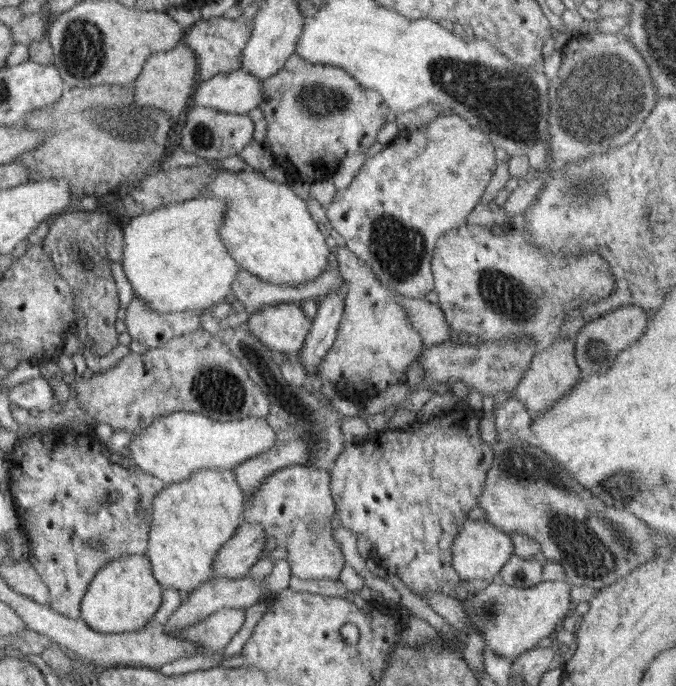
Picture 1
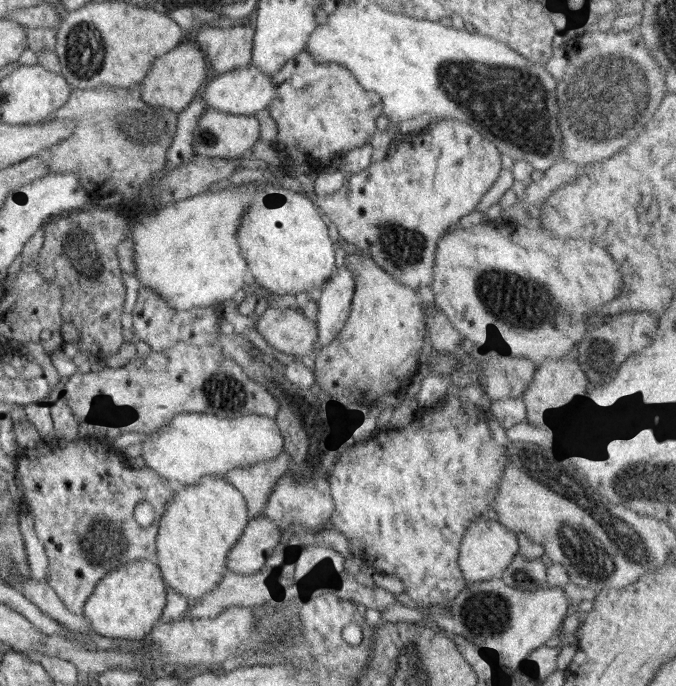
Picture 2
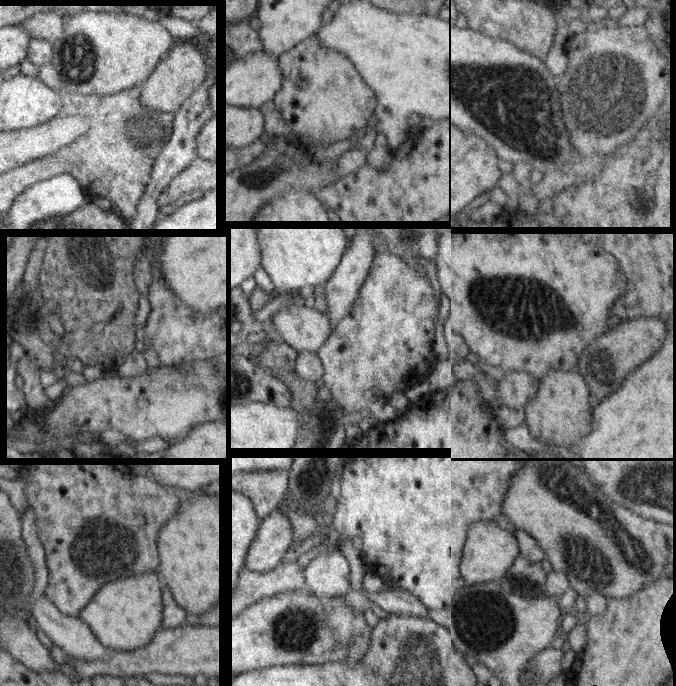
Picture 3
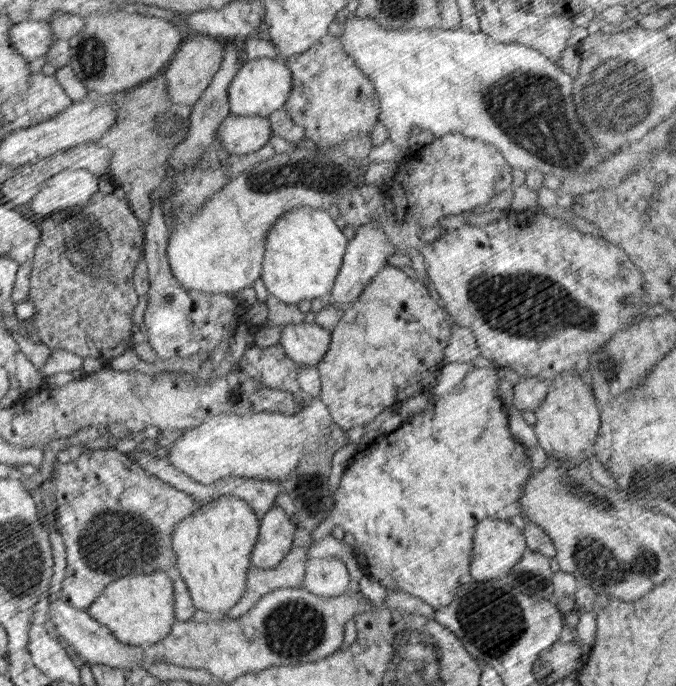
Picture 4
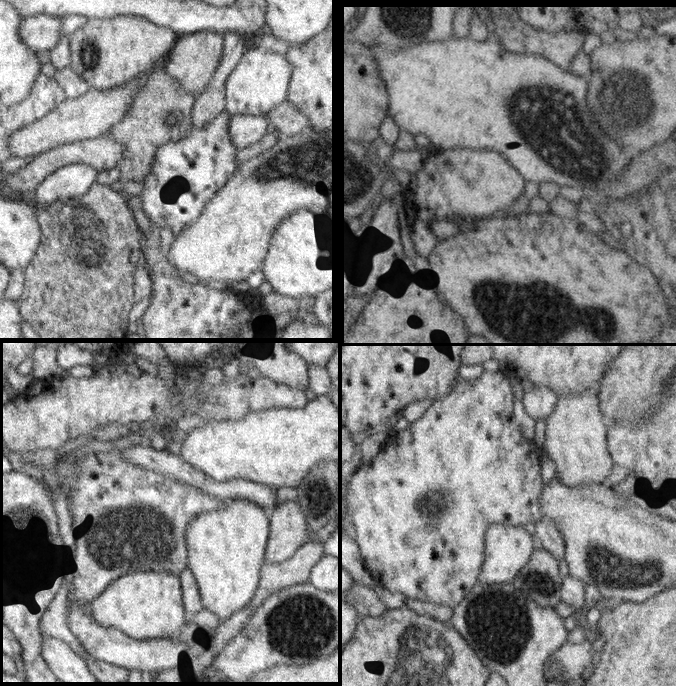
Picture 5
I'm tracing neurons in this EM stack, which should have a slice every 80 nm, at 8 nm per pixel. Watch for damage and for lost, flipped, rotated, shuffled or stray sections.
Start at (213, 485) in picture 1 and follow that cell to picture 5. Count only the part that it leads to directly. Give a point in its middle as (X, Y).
(226, 547)

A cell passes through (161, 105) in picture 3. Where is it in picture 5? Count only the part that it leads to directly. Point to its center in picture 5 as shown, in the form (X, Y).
(195, 56)

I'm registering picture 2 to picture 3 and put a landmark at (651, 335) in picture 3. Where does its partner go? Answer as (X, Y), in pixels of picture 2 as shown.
(654, 331)

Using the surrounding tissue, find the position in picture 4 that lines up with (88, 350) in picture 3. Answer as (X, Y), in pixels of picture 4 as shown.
(81, 342)

